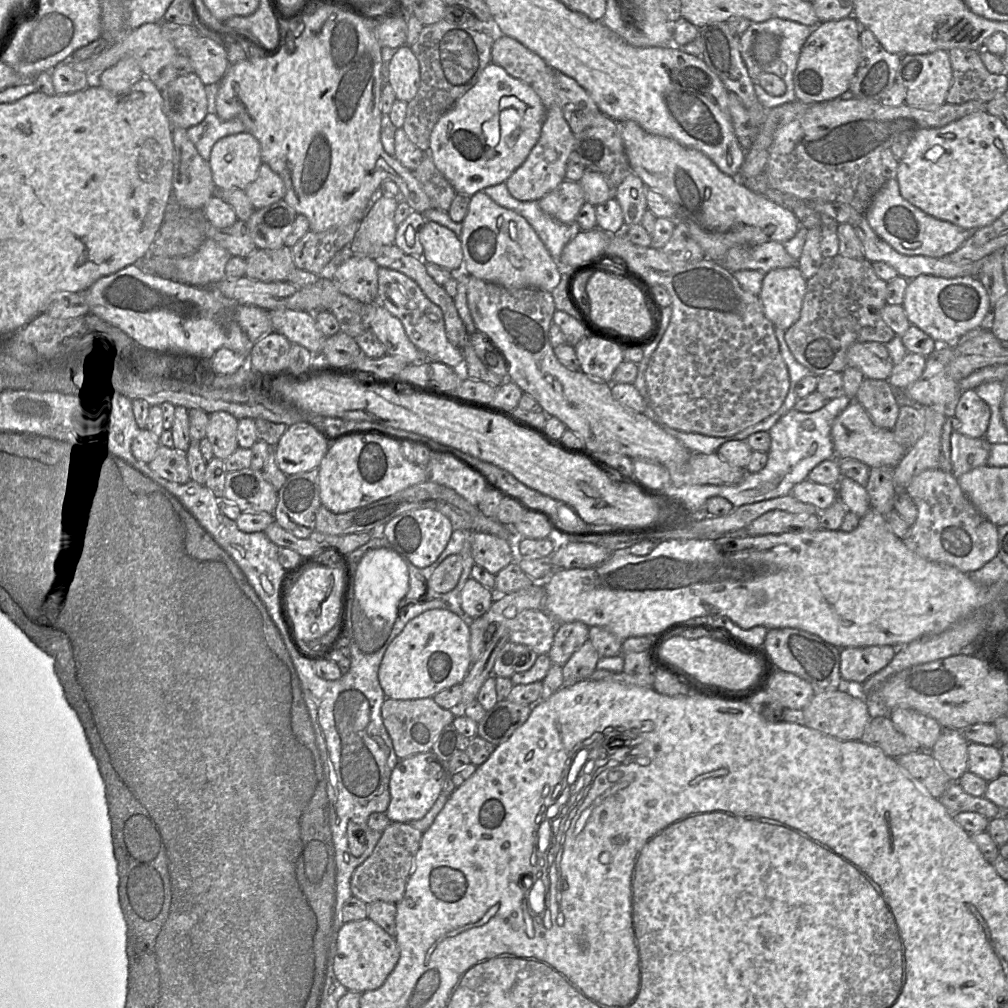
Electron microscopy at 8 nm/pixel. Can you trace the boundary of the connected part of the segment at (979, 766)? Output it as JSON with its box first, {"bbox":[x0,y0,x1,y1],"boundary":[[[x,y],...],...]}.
{"bbox":[968,743,1002,782],"boundary":[[[968,743],[968,770],[987,782],[1001,773],[1002,756],[998,745]]]}

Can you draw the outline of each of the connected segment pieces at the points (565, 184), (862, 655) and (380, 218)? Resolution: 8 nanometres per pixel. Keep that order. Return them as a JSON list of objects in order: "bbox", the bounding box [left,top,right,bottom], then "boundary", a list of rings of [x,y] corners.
[{"bbox":[538,179,585,224],"boundary":[[[565,179],[538,200],[538,205],[543,212],[554,219],[565,224],[575,224],[577,214],[585,202],[579,182]]]},{"bbox":[840,645,895,684],"boundary":[[[891,645],[841,648],[840,673],[843,682],[862,684],[888,665],[895,654]]]},{"bbox":[349,195,398,258],"boundary":[[[382,195],[367,211],[349,247],[353,255],[375,258],[382,246],[394,244],[397,226],[394,221],[398,202],[394,197]]]}]

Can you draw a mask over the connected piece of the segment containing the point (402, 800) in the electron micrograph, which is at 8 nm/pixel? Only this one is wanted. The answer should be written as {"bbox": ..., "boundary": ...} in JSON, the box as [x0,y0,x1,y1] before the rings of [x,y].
{"bbox":[385,751,449,823],"boundary":[[[432,751],[399,760],[390,777],[390,804],[385,812],[391,823],[408,823],[423,818],[442,793],[444,781],[449,776],[448,762],[442,761]]]}

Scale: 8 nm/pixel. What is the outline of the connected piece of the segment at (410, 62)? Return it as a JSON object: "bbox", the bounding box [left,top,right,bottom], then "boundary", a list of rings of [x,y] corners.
{"bbox":[388,46,420,102],"boundary":[[[411,46],[397,48],[388,65],[388,84],[398,100],[409,102],[415,97],[420,86],[420,67]]]}

